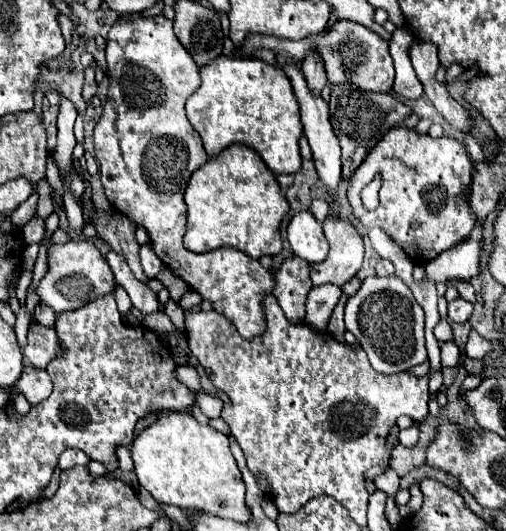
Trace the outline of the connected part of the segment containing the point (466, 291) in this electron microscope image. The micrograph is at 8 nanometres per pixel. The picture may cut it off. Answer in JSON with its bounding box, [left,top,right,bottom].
[450,281,474,303]

